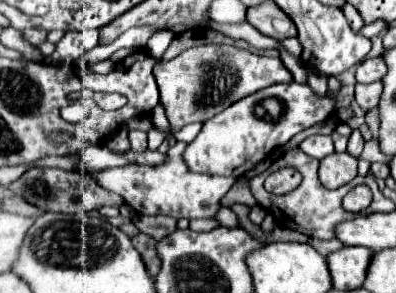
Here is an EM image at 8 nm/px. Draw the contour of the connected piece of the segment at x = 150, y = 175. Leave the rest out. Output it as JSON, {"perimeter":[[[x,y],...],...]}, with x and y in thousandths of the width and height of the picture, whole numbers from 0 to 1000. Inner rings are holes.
{"perimeter":[[[447,481],[427,509],[427,543],[407,570],[366,570],[366,563],[316,563],[265,584],[215,584],[255,625],[280,659],[295,659],[316,679],[316,693],[351,734],[427,734],[442,747],[503,747],[503,741],[533,741],[543,747],[558,713],[558,679],[583,645],[583,631],[601,608],[591,604],[533,604],[533,597],[492,597],[475,580],[467,553],[457,543],[467,515],[462,481]]]}

